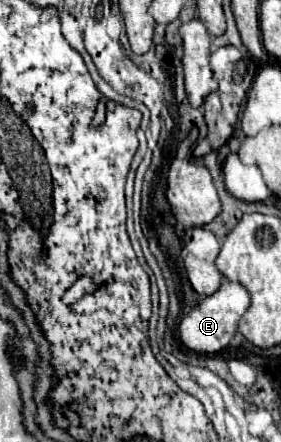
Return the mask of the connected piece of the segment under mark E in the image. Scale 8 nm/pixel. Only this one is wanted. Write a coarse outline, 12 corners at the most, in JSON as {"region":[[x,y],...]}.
{"region":[[223,279],[179,321],[179,339],[217,353],[249,309],[243,285]]}

